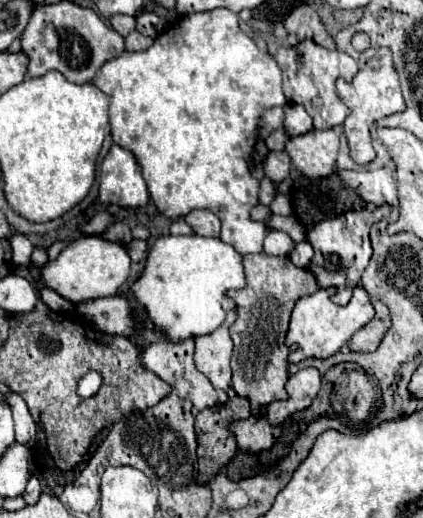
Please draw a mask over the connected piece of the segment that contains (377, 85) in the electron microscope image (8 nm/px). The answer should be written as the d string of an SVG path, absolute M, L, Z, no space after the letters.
M382 47L378 49L380 57L370 59L358 73L356 77L348 83L344 79L336 81L338 87L338 97L350 107L350 115L344 121L344 133L348 137L348 145L350 145L350 155L358 165L368 165L376 153L372 149L372 141L370 141L370 125L376 123L382 117L388 117L392 113L400 113L404 111L404 99L400 93L400 81L398 81L398 73L394 69L392 63L392 53Z

